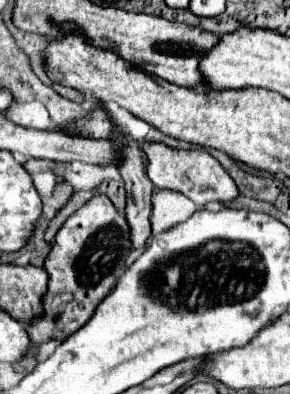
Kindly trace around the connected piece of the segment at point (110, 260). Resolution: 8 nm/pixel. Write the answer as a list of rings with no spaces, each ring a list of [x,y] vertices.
[[[95,196],[75,214],[71,214],[57,232],[53,248],[45,260],[45,270],[49,272],[49,288],[43,300],[45,316],[33,320],[27,328],[31,344],[39,346],[53,338],[63,340],[85,326],[95,314],[99,302],[115,288],[119,272],[125,270],[125,260],[131,250],[133,244],[127,218],[111,204],[107,196]]]

